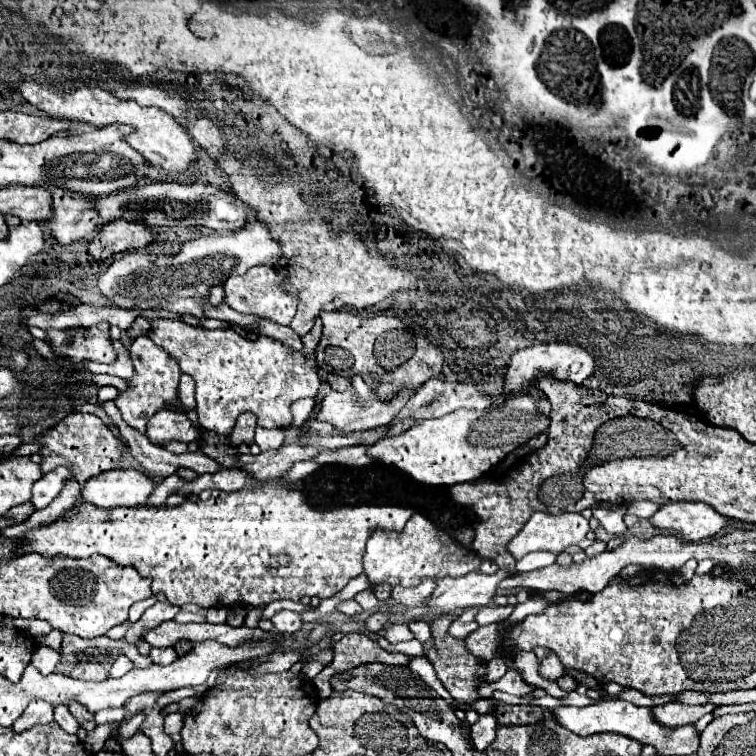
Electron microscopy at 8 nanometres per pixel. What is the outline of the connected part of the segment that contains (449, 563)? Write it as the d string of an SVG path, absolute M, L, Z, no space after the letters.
M414 515L408 523L406 529L402 533L394 533L394 531L374 531L372 537L366 543L366 553L364 553L364 571L368 575L368 581L372 585L380 585L386 583L390 587L402 585L402 587L416 587L420 585L424 579L442 579L442 577L462 577L464 573L470 571L478 571L482 565L482 557L466 547L460 547L460 543L448 535L446 531L438 529L432 521L428 521L424 515Z

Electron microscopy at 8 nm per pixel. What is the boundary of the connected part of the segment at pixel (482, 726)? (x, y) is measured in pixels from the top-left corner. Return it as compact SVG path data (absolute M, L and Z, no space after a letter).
M490 713L480 715L480 719L472 725L472 743L474 743L474 747L478 751L486 751L488 745L492 745L494 739L496 739L496 729L498 729L498 723Z

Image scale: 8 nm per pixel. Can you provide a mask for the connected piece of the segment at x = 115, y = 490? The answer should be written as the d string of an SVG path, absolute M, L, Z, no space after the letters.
M114 469L90 477L82 487L82 501L102 509L144 505L154 491L154 481L136 469Z

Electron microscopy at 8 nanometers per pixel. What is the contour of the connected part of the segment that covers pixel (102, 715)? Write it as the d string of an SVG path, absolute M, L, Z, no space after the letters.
M124 707L104 709L94 715L94 721L98 725L107 722L120 722L125 717L125 714L126 710Z

